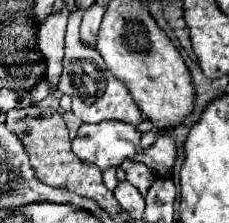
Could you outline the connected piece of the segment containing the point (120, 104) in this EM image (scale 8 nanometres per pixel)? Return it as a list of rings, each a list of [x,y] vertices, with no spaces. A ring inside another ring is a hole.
[[[79,39],[67,41],[65,59],[63,59],[63,75],[59,83],[59,91],[73,99],[73,113],[85,123],[99,123],[103,119],[117,119],[131,125],[139,125],[143,121],[139,107],[135,105],[127,85],[119,81],[105,65],[103,57],[97,49],[85,47]]]

